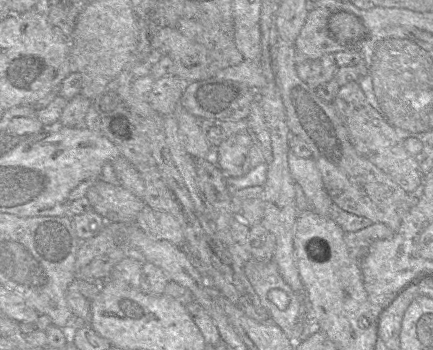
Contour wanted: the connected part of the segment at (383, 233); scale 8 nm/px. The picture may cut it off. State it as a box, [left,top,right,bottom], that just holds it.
[344,223,394,263]

